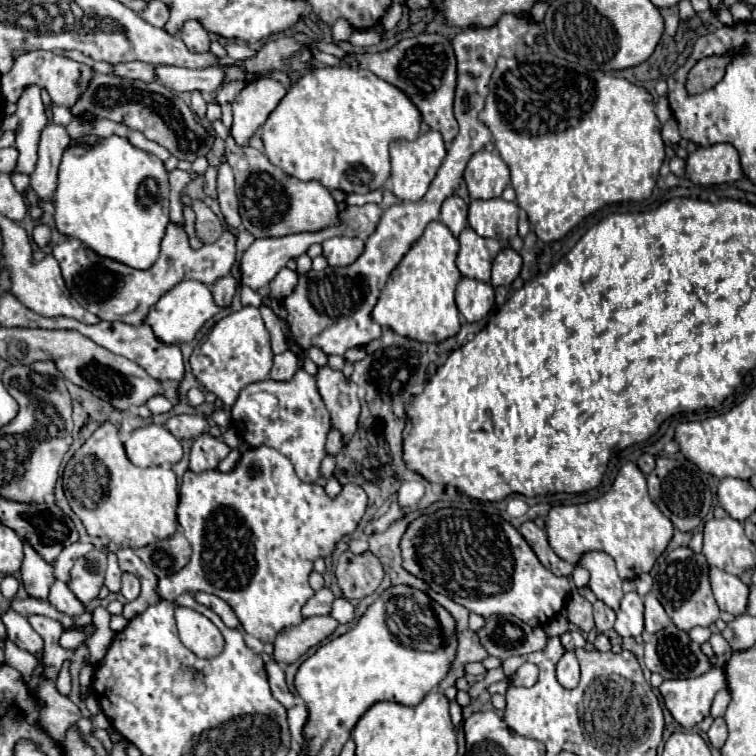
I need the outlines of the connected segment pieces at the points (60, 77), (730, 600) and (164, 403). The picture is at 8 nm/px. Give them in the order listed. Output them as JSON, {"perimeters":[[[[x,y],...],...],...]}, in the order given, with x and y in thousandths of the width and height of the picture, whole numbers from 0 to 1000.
{"perimeters":[[[[65,66],[33,69],[33,71],[22,74],[17,90],[1,101],[1,122],[9,135],[22,135],[28,130],[33,114],[49,111],[52,116],[60,116],[65,122],[70,138],[94,143],[110,127],[110,119],[115,119],[115,106],[120,108],[120,95],[123,95],[120,87],[99,82],[94,77],[86,77],[86,74],[65,69]]],[[[938,749],[938,767],[948,802],[972,815],[980,815],[988,802],[988,772],[983,772],[978,762],[962,759],[946,749]]],[[[218,524],[200,526],[200,532],[194,532],[194,537],[197,537],[197,542],[200,542],[202,548],[218,548],[218,545],[224,545],[224,542],[229,540],[229,534],[226,534]]]]}

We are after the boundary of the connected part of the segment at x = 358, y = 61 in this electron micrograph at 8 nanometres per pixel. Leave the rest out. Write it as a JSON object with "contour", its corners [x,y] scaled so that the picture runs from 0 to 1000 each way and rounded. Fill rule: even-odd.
{"contour":[[[557,45],[549,50],[530,53],[522,63],[501,69],[501,71],[480,71],[480,74],[462,74],[454,79],[462,87],[478,87],[491,93],[499,103],[520,111],[530,122],[541,127],[541,132],[557,148],[560,161],[586,177],[589,193],[599,188],[607,177],[607,164],[599,153],[599,130],[602,130],[602,71],[597,56],[581,45]]]}

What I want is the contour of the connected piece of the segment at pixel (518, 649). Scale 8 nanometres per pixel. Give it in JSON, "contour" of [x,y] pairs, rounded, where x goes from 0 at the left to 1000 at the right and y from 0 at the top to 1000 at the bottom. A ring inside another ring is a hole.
{"contour":[[[676,812],[647,815],[631,841],[644,865],[660,870],[663,876],[673,868],[718,860],[724,852],[724,839],[713,828],[702,831]]]}

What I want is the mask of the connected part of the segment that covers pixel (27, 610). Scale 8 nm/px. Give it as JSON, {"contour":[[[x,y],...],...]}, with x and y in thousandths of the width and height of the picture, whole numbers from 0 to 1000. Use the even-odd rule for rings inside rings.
{"contour":[[[17,791],[17,796],[15,796],[15,804],[20,807],[20,810],[25,810],[28,815],[38,815],[38,812],[57,812],[57,815],[65,815],[65,817],[73,817],[73,820],[78,820],[81,825],[83,825],[83,831],[91,831],[94,828],[94,817],[91,815],[86,815],[86,812],[81,812],[81,810],[75,810],[65,796],[60,796],[60,794],[46,794],[46,791]]]}

